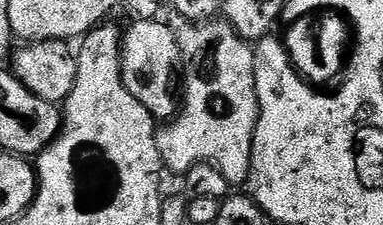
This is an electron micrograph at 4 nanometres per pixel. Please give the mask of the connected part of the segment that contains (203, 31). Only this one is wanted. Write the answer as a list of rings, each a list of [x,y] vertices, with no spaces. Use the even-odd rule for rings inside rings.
[[[183,21],[180,24],[180,27],[177,27],[177,38],[179,40],[179,54],[182,62],[185,64],[185,71],[187,67],[187,92],[182,92],[181,110],[178,112],[177,118],[166,125],[160,126],[155,137],[157,149],[163,158],[163,166],[168,172],[180,171],[180,173],[186,173],[192,167],[196,167],[199,164],[211,164],[223,174],[228,185],[235,185],[235,183],[246,184],[251,178],[253,133],[255,132],[257,117],[259,116],[259,102],[257,101],[257,89],[255,88],[255,53],[252,44],[248,40],[241,38],[230,23],[222,21]]]

